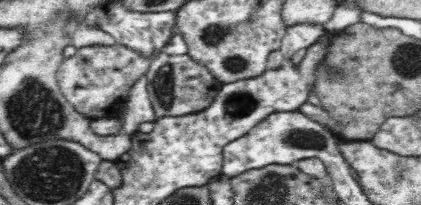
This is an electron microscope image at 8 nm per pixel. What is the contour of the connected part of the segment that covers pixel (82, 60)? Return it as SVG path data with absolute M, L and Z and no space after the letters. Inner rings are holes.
M118 42L111 46L77 48L73 56L65 58L60 64L56 73L58 87L70 105L87 118L116 118L119 109L127 102L130 88L139 76L147 75L158 53L160 50L153 51L149 57L139 57L134 50Z

